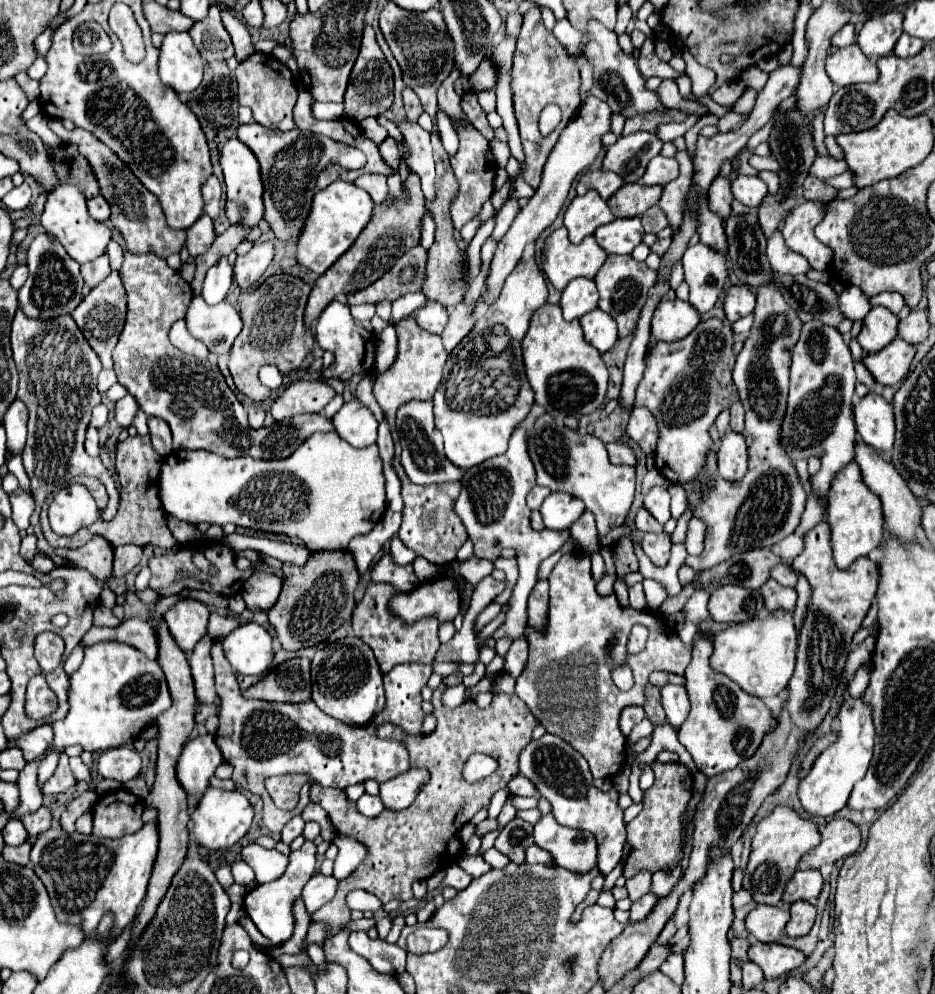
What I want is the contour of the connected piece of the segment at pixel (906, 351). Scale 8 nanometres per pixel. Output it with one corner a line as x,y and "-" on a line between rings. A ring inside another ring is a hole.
895,338
881,352
865,356
863,364
873,374
875,382
879,382
881,386
893,386
907,376
915,352
915,346
903,342
901,338

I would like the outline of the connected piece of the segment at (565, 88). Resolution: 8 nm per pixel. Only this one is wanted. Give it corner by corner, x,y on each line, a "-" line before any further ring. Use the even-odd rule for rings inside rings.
531,8
525,18
523,18
523,28
517,38
517,50
513,54
513,66
511,66
511,90
513,90
513,106
515,106
515,116
521,132
521,142
523,142
523,152
525,152
525,166
521,172
517,172
517,178
523,178
531,188
537,188
541,182
543,166
547,162
549,152
553,150
561,130
569,124
577,108
581,106
581,96
579,96
579,86
581,86
581,74
579,74
579,64
577,60
583,54
577,52
571,56
563,44
553,36
551,30
545,28
541,20
541,12
537,8
-
547,104
557,104
563,112
563,120
559,126
549,134
547,138
539,140
539,114

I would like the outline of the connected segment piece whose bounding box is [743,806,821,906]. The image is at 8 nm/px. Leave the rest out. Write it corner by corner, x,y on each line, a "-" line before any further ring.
777,806
767,818
763,818
757,824
757,832
753,836
751,844
751,856
749,864
745,868
743,876
743,888
751,892
753,900
757,904
771,904
777,906
781,902
781,896
785,892
787,882
797,870
797,864
805,852
815,848
819,844
821,836
817,832
817,826
811,820
803,820
787,806

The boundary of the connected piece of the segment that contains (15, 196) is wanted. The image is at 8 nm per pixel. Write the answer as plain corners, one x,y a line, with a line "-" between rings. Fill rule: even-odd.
23,182
19,188
13,188
1,202
9,210
23,210
29,206
29,200
31,200
31,188
27,182

